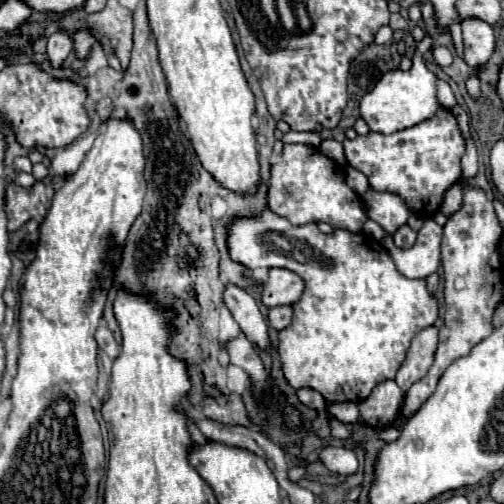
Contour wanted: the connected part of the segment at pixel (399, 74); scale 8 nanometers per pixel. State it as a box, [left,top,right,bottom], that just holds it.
[359,34,439,134]

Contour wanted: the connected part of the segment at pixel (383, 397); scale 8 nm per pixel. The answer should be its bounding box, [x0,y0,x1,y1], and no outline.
[359,380,403,428]

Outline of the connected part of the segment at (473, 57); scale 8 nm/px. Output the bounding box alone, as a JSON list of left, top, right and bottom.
[461,18,495,68]

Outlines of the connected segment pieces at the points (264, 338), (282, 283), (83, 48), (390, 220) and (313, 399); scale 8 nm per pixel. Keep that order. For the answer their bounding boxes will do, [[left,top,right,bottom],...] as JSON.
[[223,284,269,348],[261,268,305,308],[71,30,101,60],[361,188,409,234],[297,388,325,410]]

